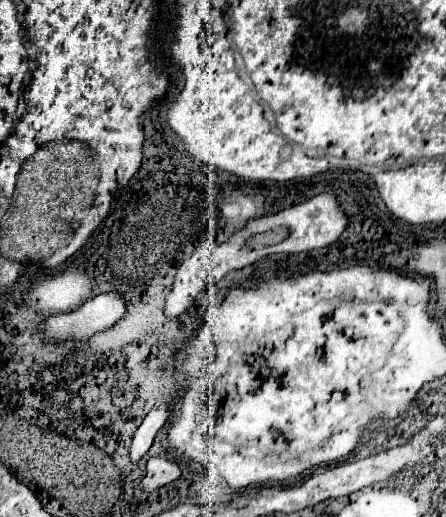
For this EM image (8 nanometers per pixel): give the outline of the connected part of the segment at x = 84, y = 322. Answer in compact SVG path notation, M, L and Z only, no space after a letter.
M119 291L101 293L71 313L47 317L41 335L43 341L81 341L111 329L125 313L127 303Z

